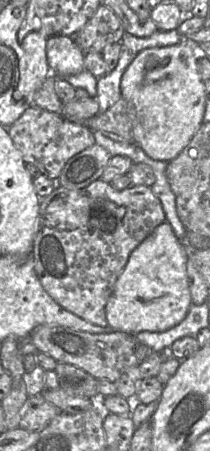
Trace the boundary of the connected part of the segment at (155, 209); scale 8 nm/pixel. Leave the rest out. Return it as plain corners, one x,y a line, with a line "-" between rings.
100,179
92,182
82,189
67,189
57,186
46,197
41,198
39,206
38,230
33,242
34,269
44,290
62,308
74,315
100,327
107,327
108,321
105,315
105,306
113,292
115,283
124,269
131,252
146,239
153,230
166,221
166,216
160,200
152,193
150,187
139,185
130,186
124,190
115,190
109,183

